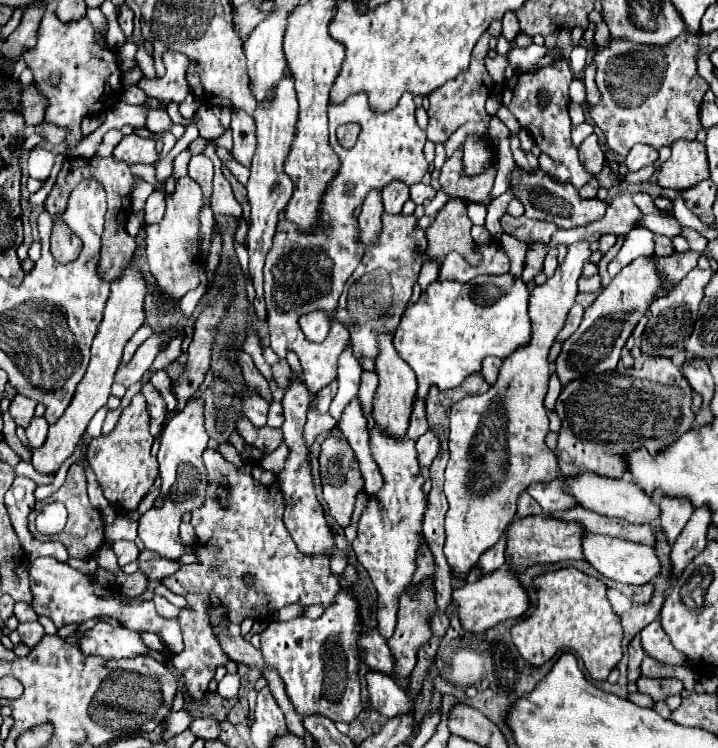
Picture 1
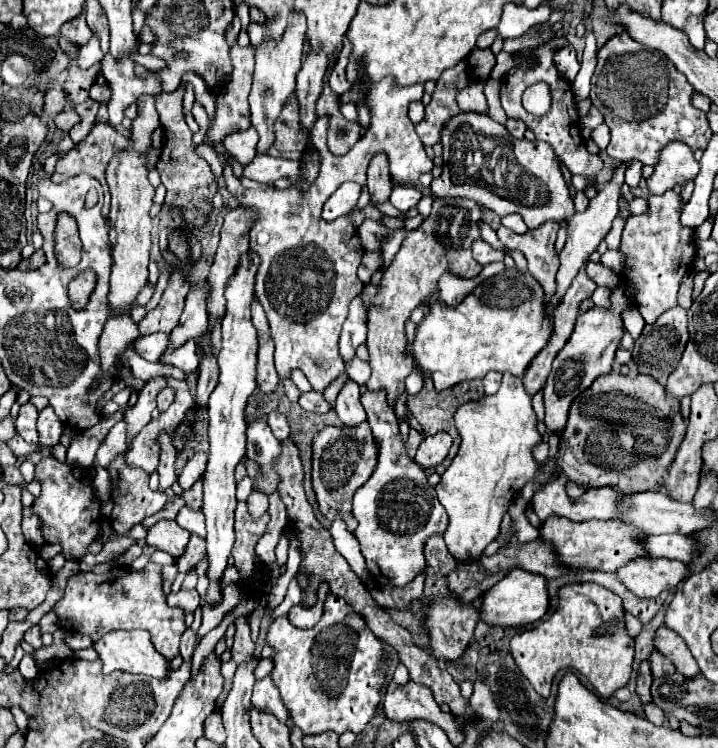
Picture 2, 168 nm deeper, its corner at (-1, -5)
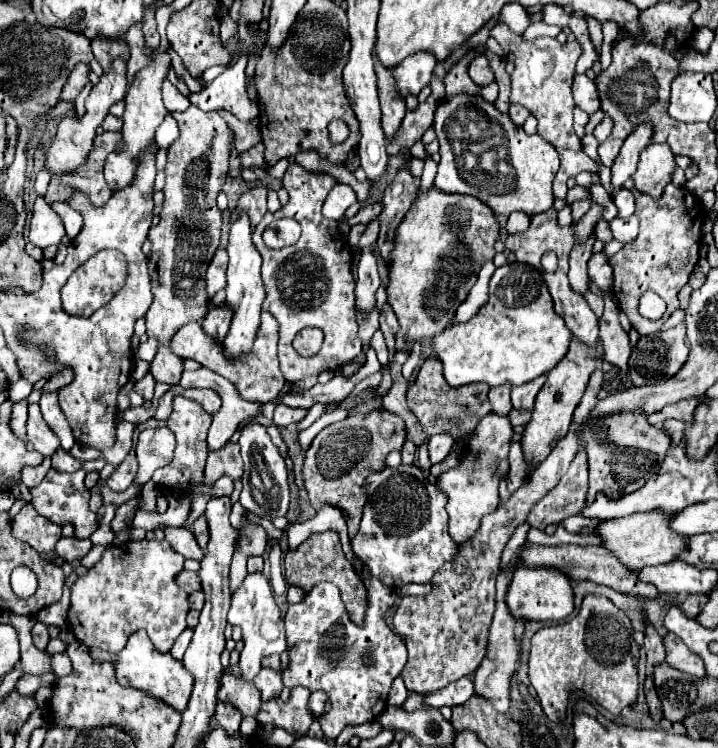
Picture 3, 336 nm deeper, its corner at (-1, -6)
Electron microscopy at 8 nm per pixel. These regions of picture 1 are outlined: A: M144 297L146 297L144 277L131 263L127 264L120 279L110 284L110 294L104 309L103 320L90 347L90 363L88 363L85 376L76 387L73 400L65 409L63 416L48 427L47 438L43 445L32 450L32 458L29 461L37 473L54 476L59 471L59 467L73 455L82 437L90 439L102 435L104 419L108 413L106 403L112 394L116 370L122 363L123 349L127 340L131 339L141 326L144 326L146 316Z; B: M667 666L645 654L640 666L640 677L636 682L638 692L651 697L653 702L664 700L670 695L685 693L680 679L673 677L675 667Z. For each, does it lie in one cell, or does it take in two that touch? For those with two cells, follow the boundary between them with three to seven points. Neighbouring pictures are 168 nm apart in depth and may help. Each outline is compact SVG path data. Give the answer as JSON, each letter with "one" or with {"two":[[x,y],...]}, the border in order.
{"A":{"two":[[105,406],[90,419],[86,426],[85,436]]},"B":{"two":[[640,676],[656,677],[672,676]]}}

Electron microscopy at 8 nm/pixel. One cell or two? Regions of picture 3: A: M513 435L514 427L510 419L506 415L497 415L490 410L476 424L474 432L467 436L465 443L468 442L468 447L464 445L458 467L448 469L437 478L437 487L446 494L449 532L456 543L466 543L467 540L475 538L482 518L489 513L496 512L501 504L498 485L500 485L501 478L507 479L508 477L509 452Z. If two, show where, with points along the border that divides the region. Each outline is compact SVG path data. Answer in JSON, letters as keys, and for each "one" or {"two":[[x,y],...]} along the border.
{"A":"one"}

